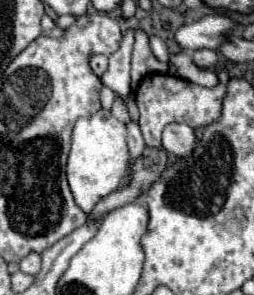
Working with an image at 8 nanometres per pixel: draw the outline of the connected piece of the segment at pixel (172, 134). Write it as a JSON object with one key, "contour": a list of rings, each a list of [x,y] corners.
{"contour":[[[171,124],[167,126],[167,130],[163,130],[163,148],[179,158],[191,156],[195,144],[197,144],[195,130],[187,124]]]}

